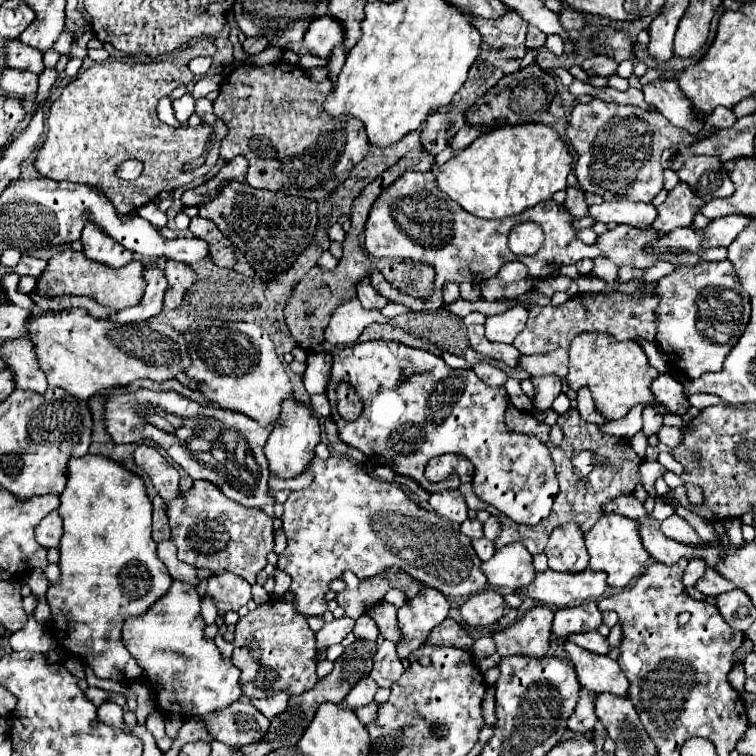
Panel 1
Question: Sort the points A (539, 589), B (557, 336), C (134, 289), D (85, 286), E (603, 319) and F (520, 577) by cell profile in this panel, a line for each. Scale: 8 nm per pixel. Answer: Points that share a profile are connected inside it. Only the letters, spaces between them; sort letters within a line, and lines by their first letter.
A
B E
C D
F

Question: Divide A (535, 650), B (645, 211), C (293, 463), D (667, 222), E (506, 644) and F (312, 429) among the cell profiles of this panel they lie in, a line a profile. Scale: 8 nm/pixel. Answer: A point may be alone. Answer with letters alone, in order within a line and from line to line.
A E
B
C F
D

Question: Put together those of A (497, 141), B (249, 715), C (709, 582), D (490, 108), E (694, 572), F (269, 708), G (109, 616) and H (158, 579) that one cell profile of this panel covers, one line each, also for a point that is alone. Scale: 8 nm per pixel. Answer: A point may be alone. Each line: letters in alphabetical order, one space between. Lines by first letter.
A
B
C
D
E
F
G H

